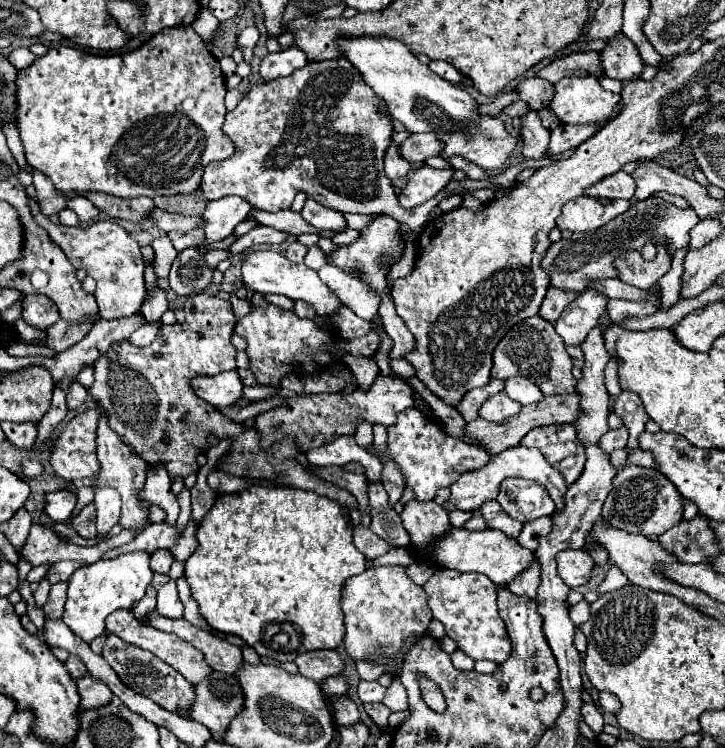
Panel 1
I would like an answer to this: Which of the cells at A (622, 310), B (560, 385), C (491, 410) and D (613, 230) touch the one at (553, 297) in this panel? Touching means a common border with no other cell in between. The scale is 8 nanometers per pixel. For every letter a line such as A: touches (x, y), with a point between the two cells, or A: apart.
A: apart
B: touches (545, 319)
C: apart
D: touches (563, 290)

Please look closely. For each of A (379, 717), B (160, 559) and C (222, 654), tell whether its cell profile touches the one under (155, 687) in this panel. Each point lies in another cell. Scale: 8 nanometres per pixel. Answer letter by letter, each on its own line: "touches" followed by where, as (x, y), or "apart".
A: apart
B: apart
C: apart

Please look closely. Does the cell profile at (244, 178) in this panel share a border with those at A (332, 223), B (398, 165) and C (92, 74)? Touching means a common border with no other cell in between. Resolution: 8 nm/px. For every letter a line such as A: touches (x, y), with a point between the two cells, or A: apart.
A: touches (325, 206)
B: touches (384, 164)
C: touches (226, 157)

